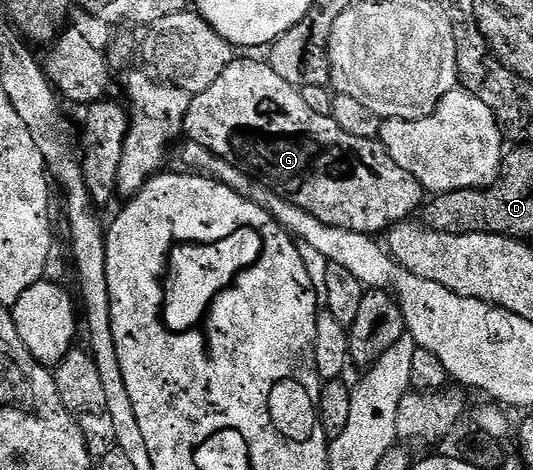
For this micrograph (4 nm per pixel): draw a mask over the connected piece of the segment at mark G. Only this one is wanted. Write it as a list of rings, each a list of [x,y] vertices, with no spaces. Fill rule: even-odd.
[[[234,59],[227,71],[223,71],[223,75],[207,87],[207,91],[196,94],[190,100],[189,110],[185,112],[184,136],[219,159],[240,166],[259,179],[265,188],[273,190],[295,207],[301,207],[307,215],[313,215],[327,227],[381,235],[394,225],[410,220],[414,216],[412,213],[417,208],[418,212],[423,205],[423,190],[415,175],[411,175],[411,171],[403,171],[403,167],[391,159],[380,140],[356,138],[343,131],[332,115],[325,114],[324,117],[316,113],[301,95],[300,88],[287,83],[264,60]]]

